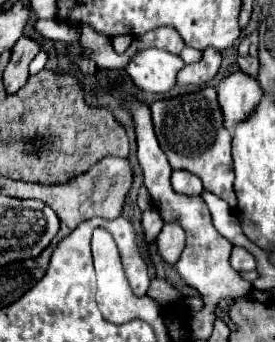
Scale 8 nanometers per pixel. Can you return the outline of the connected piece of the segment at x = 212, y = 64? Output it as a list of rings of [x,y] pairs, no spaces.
[[[204,49],[202,51],[202,59],[192,63],[192,65],[184,65],[178,71],[178,85],[206,85],[220,67],[220,53],[216,49]]]

